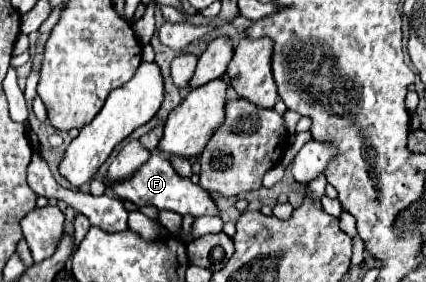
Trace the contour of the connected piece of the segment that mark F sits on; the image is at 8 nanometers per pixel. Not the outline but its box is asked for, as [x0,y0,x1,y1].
[104,153,218,215]

